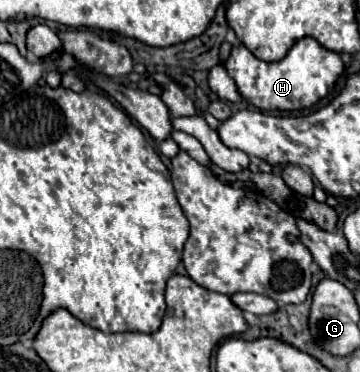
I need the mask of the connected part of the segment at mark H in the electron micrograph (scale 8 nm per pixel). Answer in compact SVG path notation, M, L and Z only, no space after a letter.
M304 37L296 41L284 59L274 63L256 59L244 45L232 47L224 67L236 81L244 101L252 103L254 107L262 111L298 111L316 105L334 89L336 79L344 71L344 61L340 53L322 47L314 37Z

